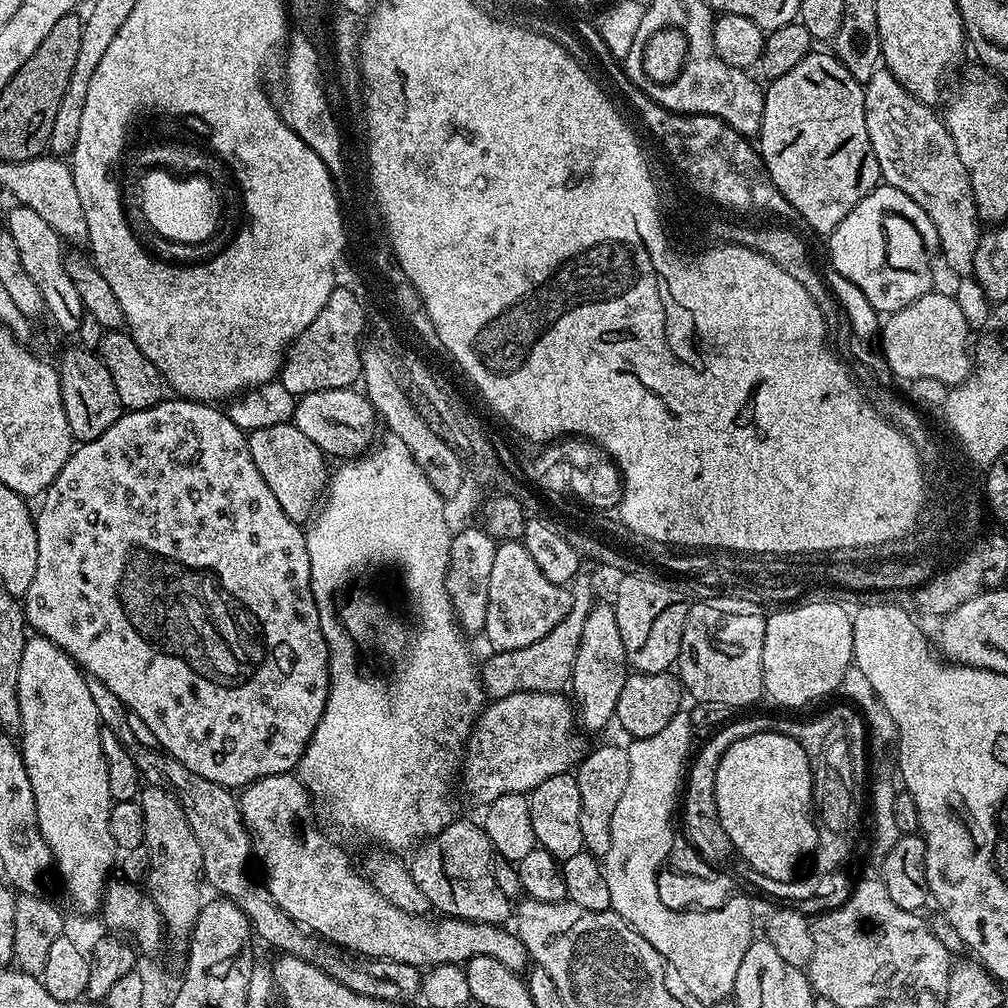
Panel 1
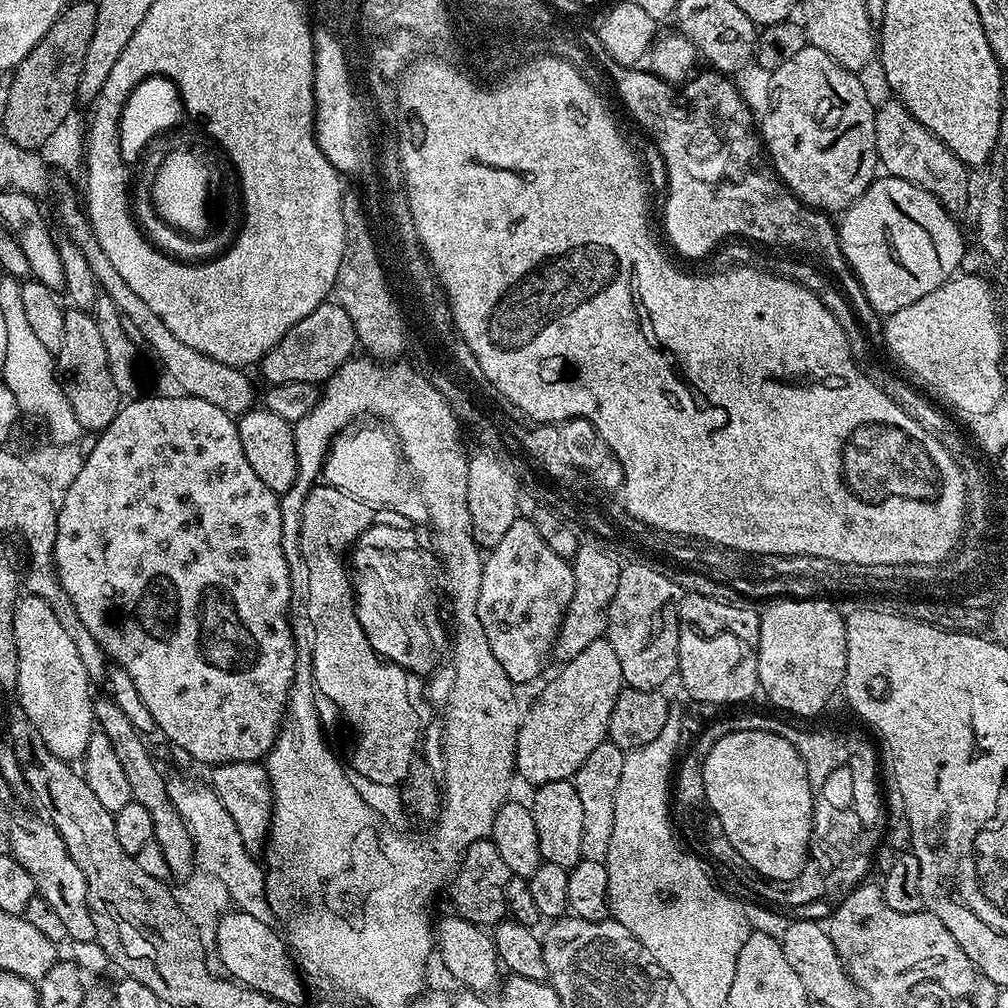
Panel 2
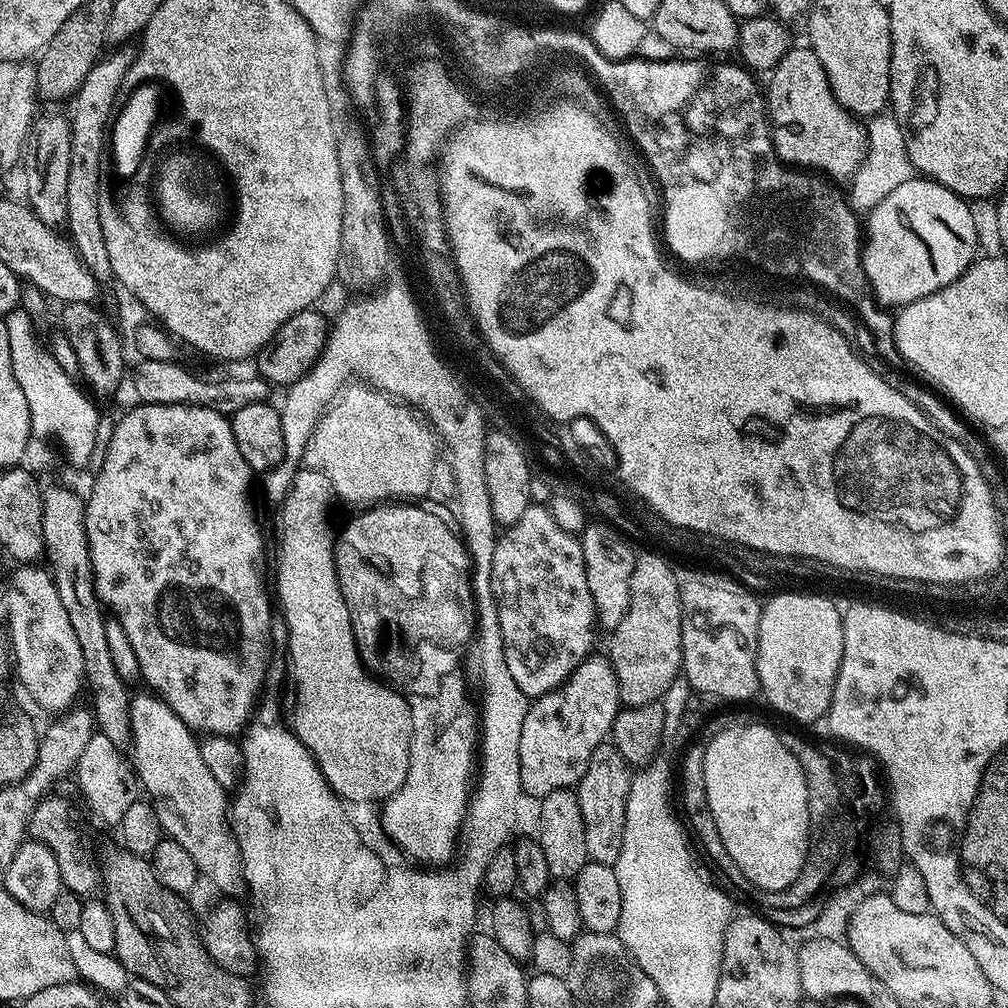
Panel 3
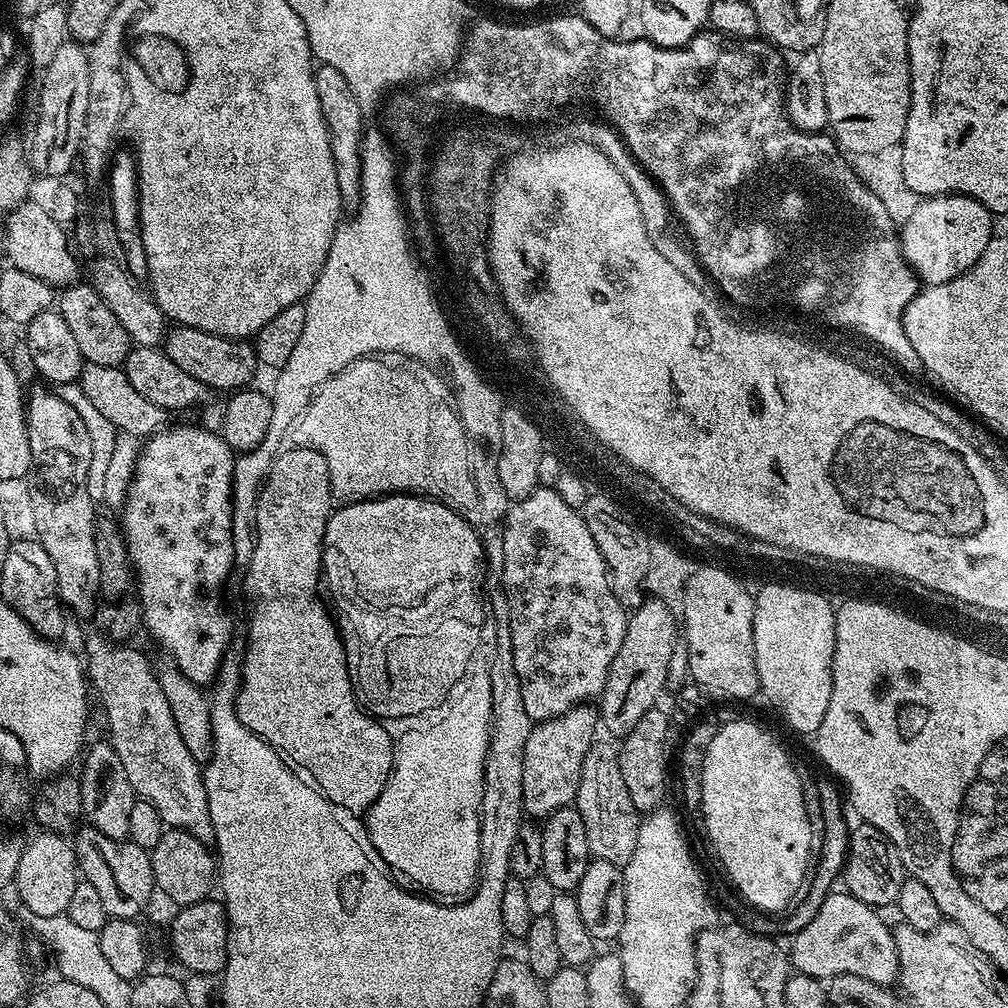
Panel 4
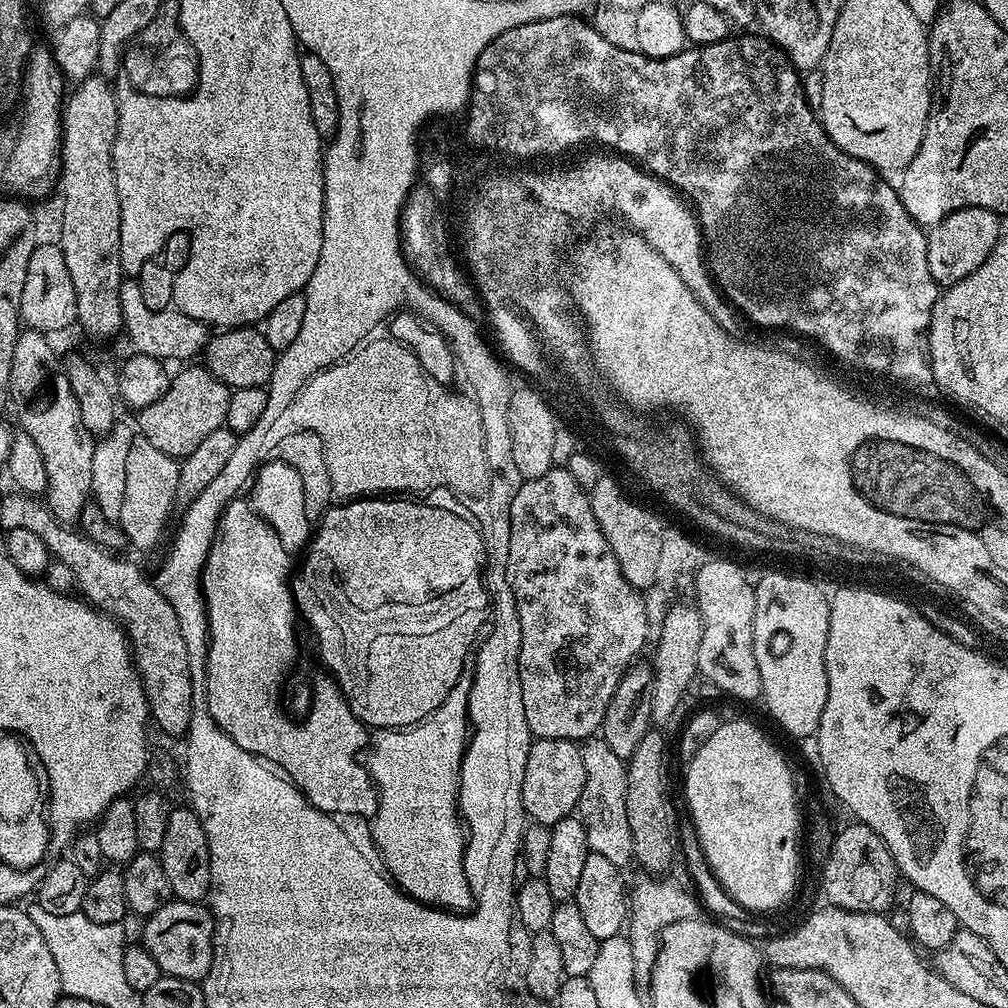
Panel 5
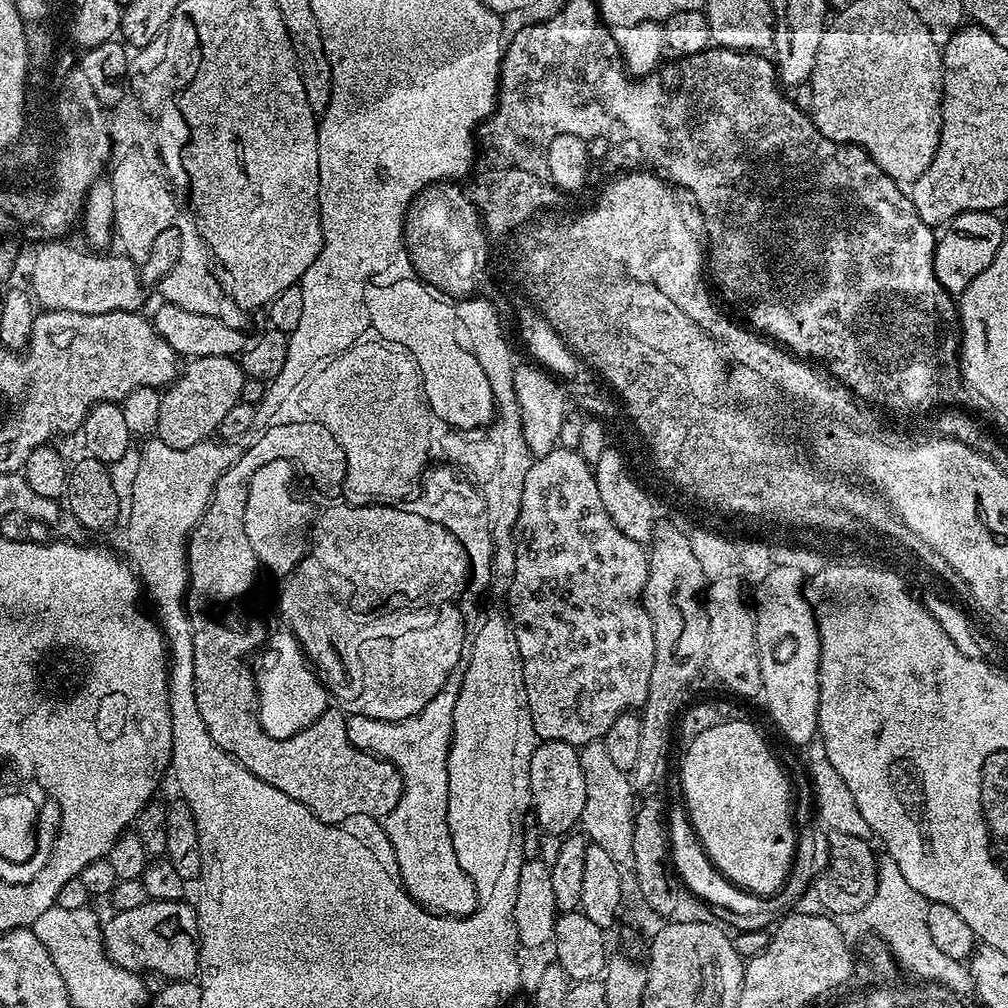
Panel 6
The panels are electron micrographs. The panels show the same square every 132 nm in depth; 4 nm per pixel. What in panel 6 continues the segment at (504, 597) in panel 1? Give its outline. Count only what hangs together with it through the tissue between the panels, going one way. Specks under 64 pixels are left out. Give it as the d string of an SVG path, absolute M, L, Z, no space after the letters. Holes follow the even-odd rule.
M555 448L550 454L537 456L526 470L526 482L522 486L522 502L518 510L516 523L516 561L514 562L514 578L508 588L506 597L507 615L510 617L512 633L518 646L518 654L522 662L524 675L524 693L528 703L528 713L532 719L532 728L541 741L557 740L567 744L589 744L595 740L603 741L606 730L614 726L614 722L623 712L643 709L650 690L650 670L654 670L654 626L644 609L643 595L648 577L648 552L645 545L634 542L634 538L626 538L622 530L614 526L610 514L606 514L606 506L602 506L602 498L598 494L598 482L593 465L587 464L575 448Z

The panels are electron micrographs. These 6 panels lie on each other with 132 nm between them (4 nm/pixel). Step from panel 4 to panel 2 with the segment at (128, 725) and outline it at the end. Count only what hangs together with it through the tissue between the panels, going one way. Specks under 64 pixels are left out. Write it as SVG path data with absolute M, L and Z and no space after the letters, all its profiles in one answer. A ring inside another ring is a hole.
M192 778L168 780L170 800L178 810L179 817L186 823L191 842L195 847L197 865L207 874L219 878L228 890L231 903L241 912L253 915L258 922L273 925L275 916L269 900L265 896L265 874L263 865L255 861L255 855L246 850L242 836L234 825L233 818L214 794L211 785Z

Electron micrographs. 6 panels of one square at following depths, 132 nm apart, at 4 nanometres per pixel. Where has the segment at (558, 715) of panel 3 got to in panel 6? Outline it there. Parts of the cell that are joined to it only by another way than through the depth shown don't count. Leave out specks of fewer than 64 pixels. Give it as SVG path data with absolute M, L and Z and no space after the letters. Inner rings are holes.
M557 740L537 743L530 758L530 794L530 808L540 824L541 833L563 837L579 825L582 806L586 806L586 778L582 778L577 745Z

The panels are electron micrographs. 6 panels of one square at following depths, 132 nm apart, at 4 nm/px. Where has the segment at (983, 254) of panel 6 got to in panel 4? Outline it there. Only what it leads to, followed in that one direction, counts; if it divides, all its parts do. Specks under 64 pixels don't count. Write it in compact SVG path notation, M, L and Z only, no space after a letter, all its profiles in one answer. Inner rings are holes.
M933 196L919 201L917 210L900 229L900 245L904 259L925 285L950 282L962 274L978 258L994 235L993 213L972 196Z

